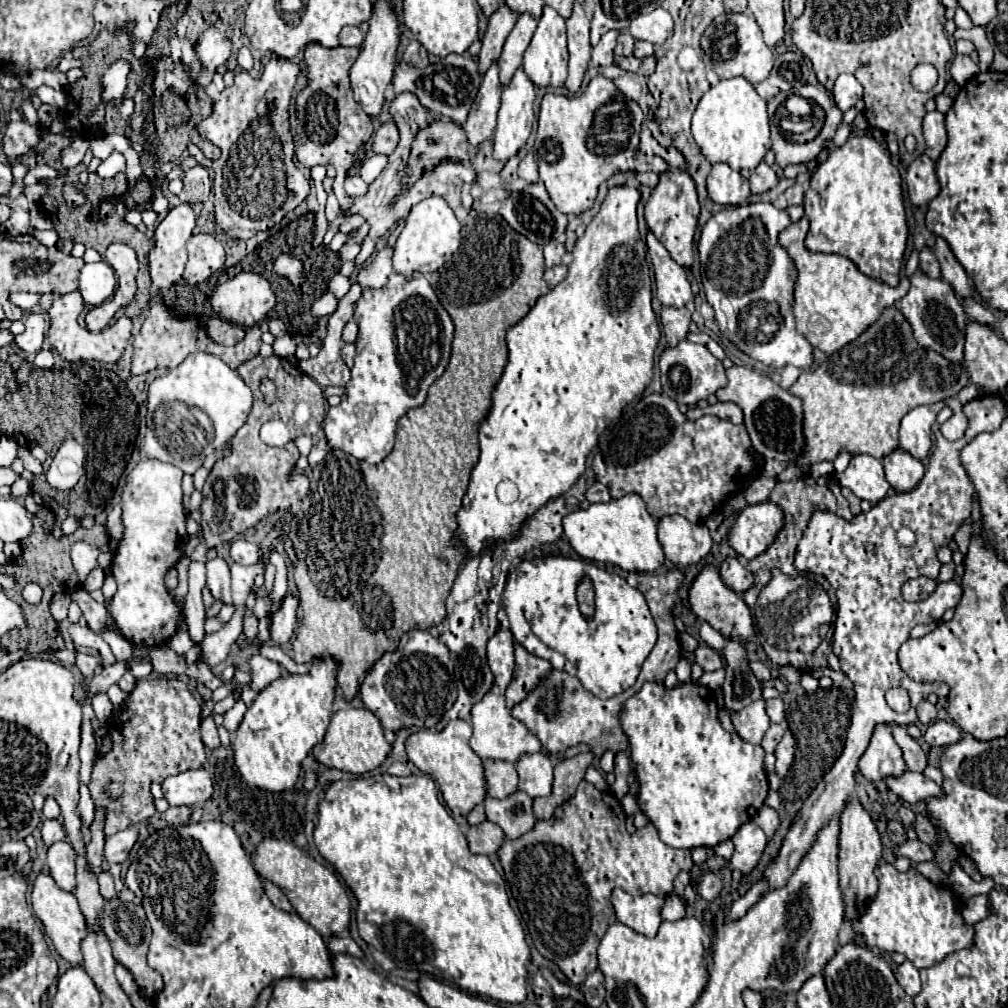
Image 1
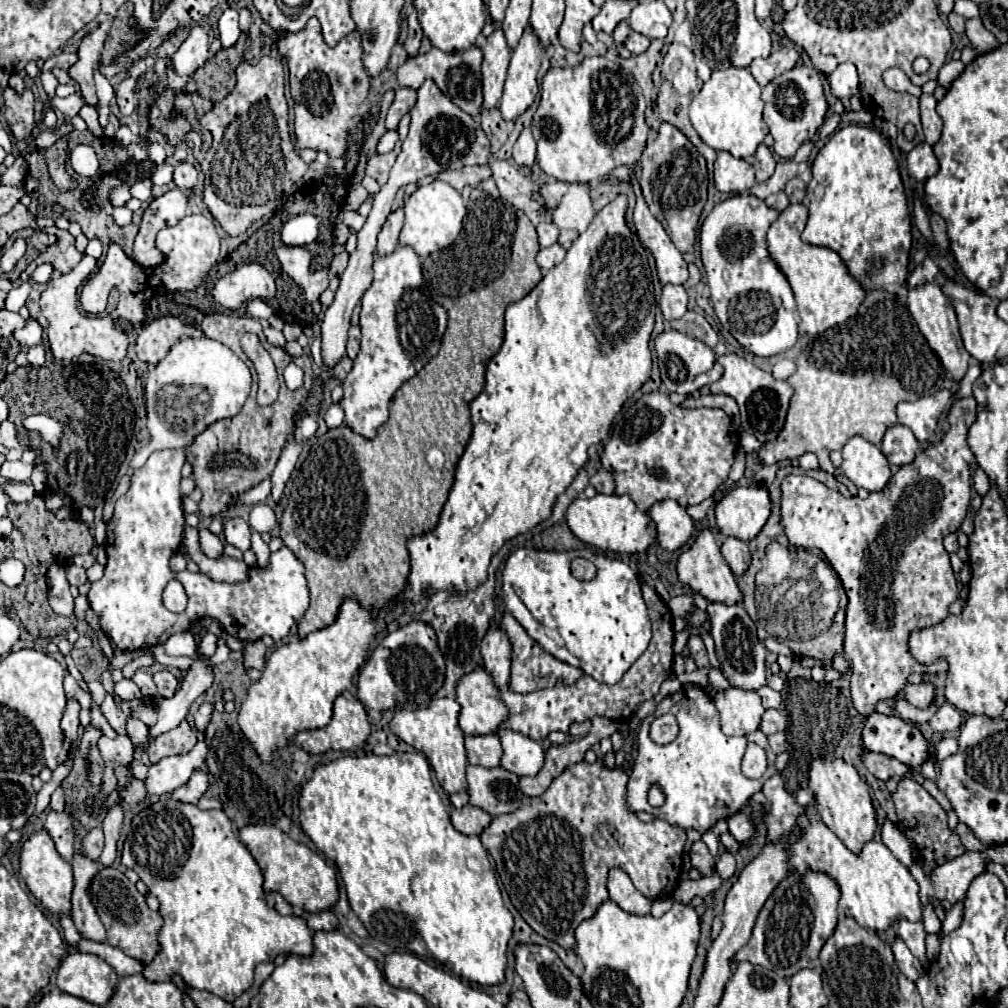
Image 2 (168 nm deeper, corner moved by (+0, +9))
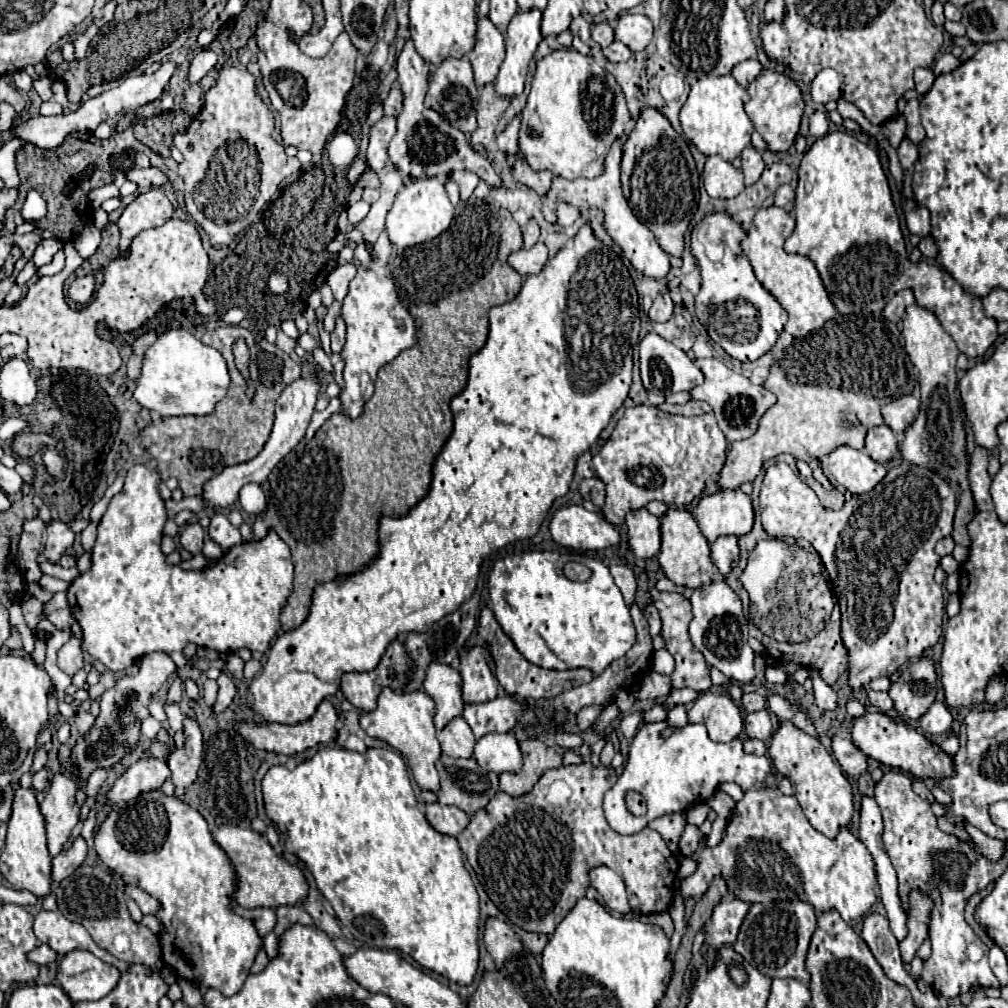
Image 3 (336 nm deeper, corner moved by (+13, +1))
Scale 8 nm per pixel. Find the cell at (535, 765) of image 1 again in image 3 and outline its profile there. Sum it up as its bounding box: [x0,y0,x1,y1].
[474,733,522,773]

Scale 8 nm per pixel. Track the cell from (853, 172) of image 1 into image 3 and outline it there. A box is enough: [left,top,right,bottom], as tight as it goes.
[786,131,998,359]

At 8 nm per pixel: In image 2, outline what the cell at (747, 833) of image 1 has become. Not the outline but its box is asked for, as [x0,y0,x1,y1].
[727,811,753,843]

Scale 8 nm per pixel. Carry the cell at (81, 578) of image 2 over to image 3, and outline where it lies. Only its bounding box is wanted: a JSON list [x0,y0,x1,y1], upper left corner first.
[38,575,70,593]

